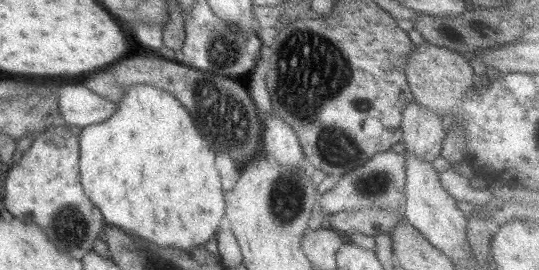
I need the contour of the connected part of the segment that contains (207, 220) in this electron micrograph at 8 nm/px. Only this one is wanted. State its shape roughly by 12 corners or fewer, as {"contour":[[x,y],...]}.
{"contour":[[131,86],[78,134],[104,220],[188,251],[226,195],[175,96]]}

